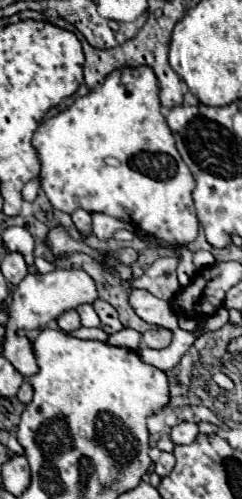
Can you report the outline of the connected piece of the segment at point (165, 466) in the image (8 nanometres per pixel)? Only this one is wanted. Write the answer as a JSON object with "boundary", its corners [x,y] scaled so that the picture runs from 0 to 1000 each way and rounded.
{"boundary":[[[665,908],[657,920],[649,920],[649,928],[640,928],[640,948],[649,948],[657,956],[690,956],[715,936],[723,936],[723,916],[715,916],[715,908]]]}

